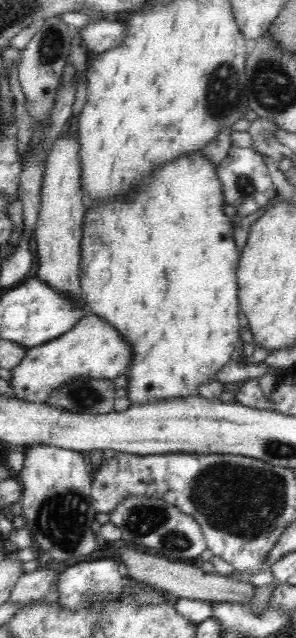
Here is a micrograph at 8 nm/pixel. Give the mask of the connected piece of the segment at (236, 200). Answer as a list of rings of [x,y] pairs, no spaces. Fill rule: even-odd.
[[[232,144],[227,156],[216,166],[216,174],[221,182],[221,193],[225,204],[236,208],[236,218],[254,214],[276,195],[270,174],[261,153],[253,147],[243,148]]]

